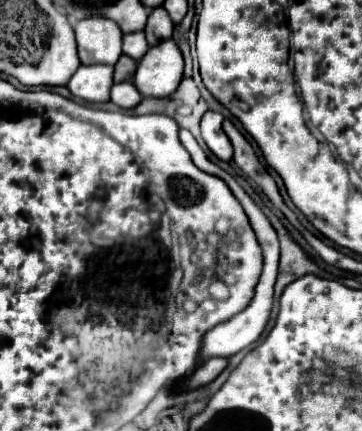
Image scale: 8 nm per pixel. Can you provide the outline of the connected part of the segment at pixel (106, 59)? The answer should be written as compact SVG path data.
M104 17L82 19L74 27L78 41L78 55L82 65L116 65L122 53L122 31L114 21Z

